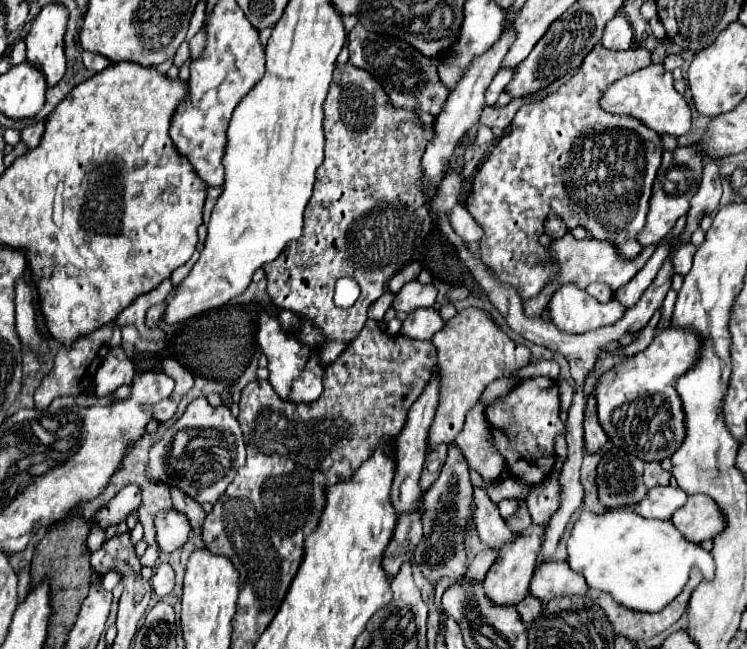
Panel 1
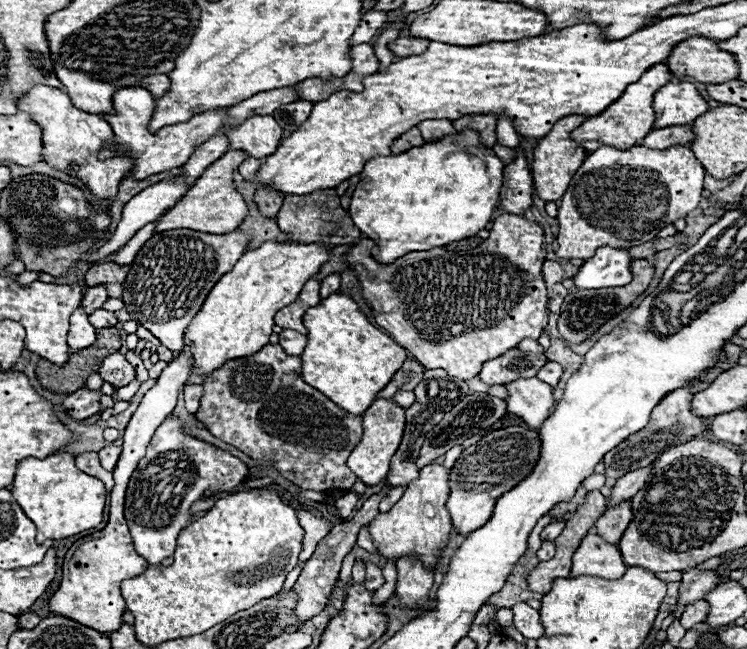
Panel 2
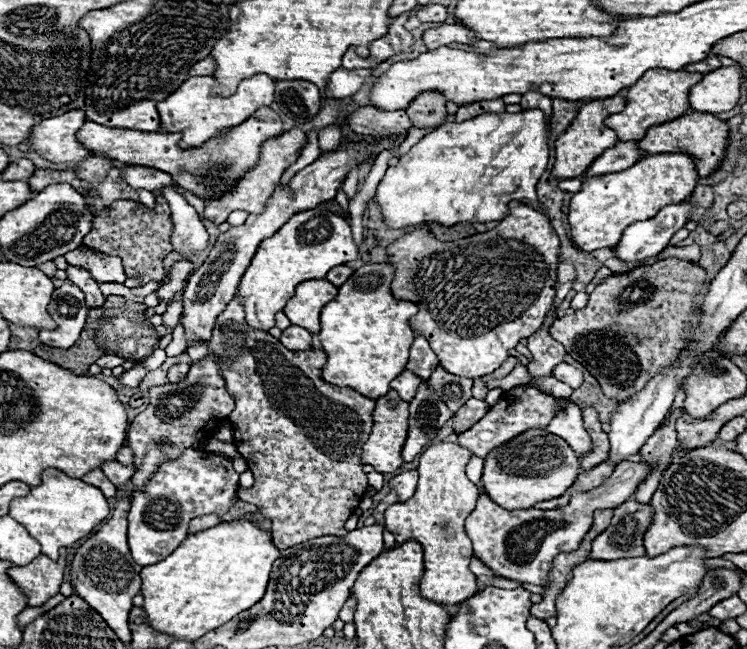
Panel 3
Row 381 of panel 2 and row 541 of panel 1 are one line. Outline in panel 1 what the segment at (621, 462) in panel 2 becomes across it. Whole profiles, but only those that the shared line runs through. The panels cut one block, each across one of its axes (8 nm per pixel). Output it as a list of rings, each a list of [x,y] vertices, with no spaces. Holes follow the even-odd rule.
[[[704,494],[690,496],[688,502],[672,516],[674,526],[690,542],[712,540],[724,530],[724,512]]]

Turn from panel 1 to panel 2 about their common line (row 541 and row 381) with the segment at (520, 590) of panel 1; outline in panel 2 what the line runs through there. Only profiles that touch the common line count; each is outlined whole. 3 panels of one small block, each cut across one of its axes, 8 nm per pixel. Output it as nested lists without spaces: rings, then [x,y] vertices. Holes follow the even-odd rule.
[[[514,380],[512,384],[506,384],[508,388],[508,412],[520,416],[530,428],[540,430],[544,420],[550,416],[554,408],[554,396],[552,386],[538,380]]]

